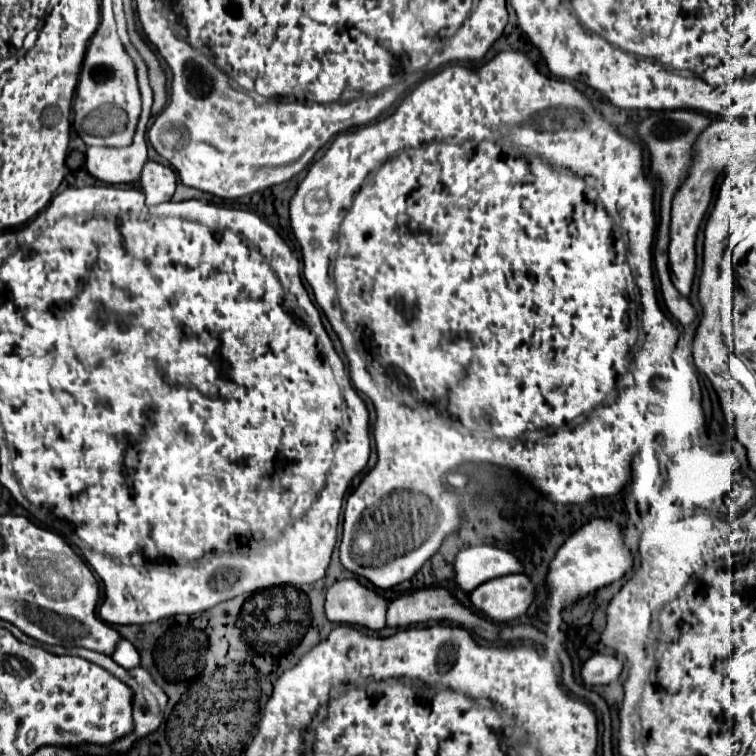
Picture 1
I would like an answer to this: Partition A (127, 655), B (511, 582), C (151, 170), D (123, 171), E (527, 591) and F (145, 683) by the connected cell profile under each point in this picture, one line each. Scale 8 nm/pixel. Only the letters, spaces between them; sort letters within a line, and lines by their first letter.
A
B E
C
D
F

